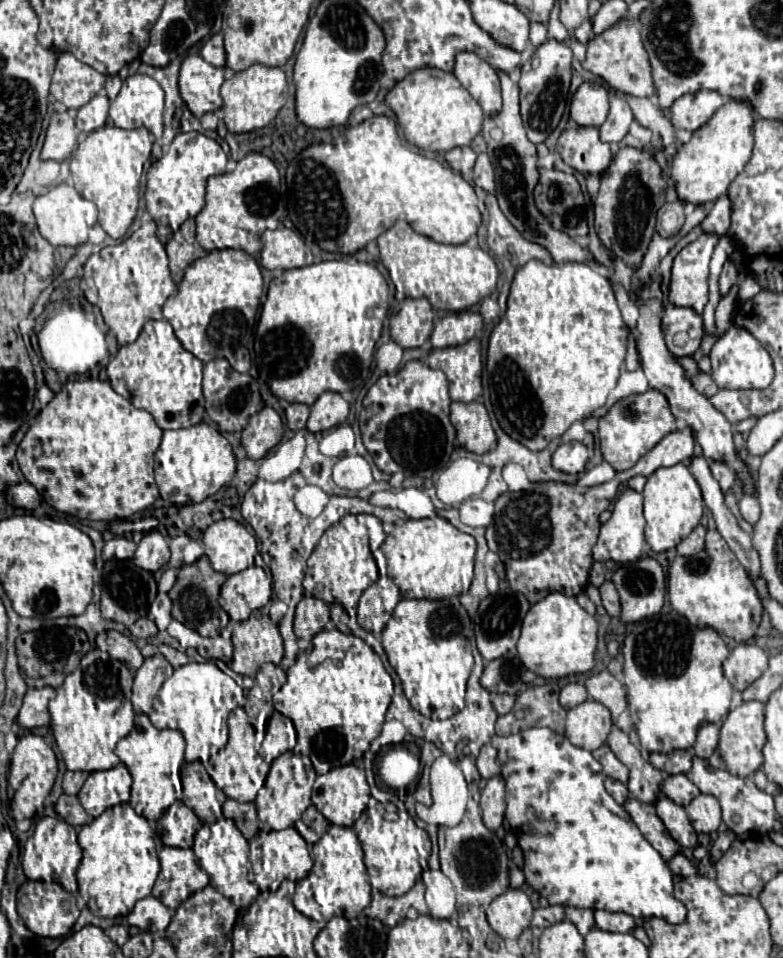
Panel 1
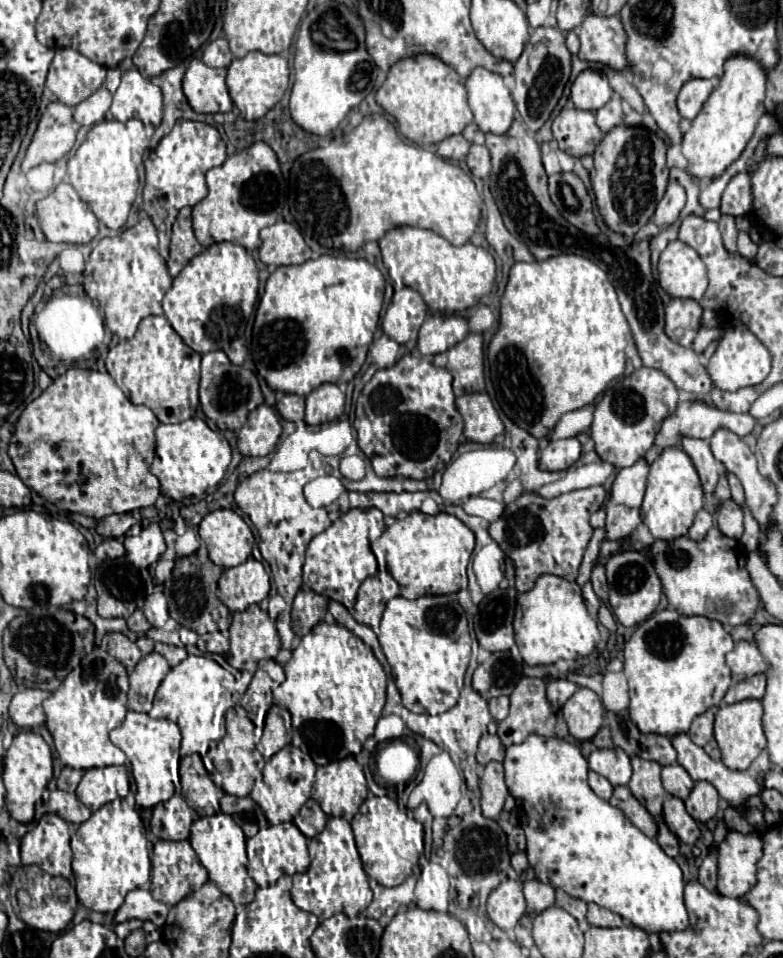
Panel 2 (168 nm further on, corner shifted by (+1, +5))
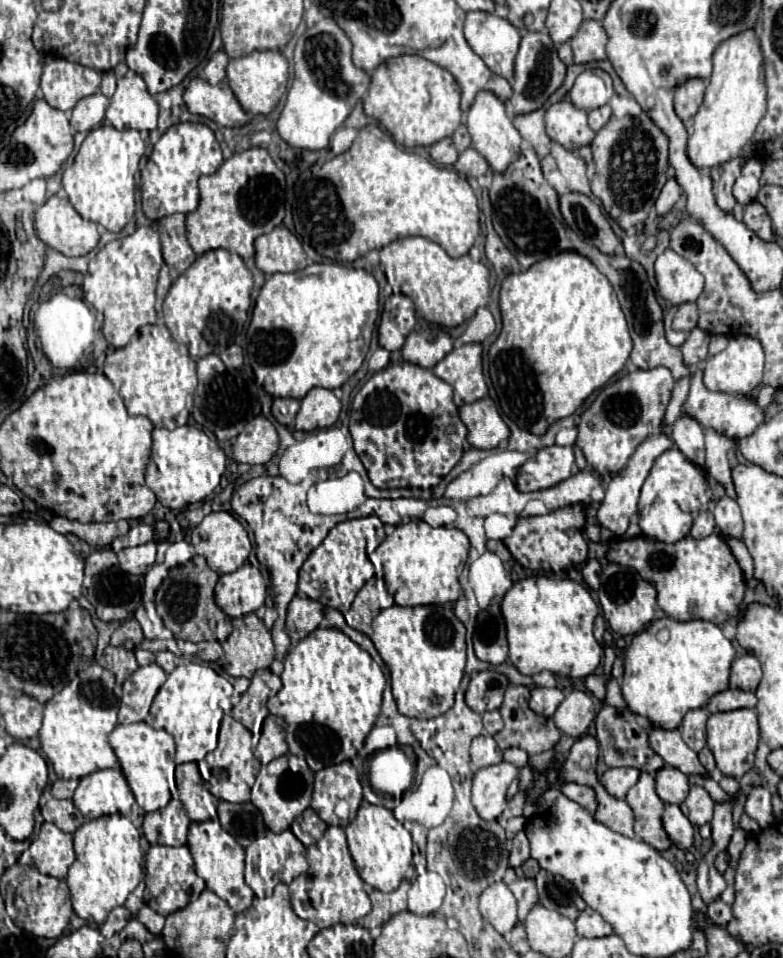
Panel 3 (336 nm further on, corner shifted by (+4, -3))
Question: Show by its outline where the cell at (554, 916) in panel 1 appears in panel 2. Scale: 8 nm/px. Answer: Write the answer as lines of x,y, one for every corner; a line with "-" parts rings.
526,879
522,891
526,899
526,915
532,919
554,905
554,887
542,883
540,879

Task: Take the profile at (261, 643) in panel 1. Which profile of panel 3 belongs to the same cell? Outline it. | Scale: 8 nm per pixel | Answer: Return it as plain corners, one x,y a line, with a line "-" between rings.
255,613
233,619
231,635
221,643
225,651
225,671
231,677
251,679
257,669
267,669
275,659
269,629

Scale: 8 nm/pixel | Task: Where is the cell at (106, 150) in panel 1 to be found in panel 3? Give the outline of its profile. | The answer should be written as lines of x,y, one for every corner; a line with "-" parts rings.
111,125
93,129
81,143
73,165
63,171
63,189
77,213
111,233
119,233
135,215
135,173
143,153
145,143
135,129
117,131

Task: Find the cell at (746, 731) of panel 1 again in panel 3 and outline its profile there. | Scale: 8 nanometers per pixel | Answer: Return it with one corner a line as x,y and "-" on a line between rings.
753,709
713,713
707,721
707,745
715,755
717,767
727,777
741,779
749,769
753,769
757,743
759,743
759,727
757,727
757,715

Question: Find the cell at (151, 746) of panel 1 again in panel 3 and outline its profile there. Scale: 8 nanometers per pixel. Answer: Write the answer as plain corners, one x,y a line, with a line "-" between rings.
133,723
133,725
117,725
109,735
109,743
111,743
111,747
113,747
113,751
115,751
115,755
117,755
119,763
121,763
121,771
123,771
123,775
125,775
125,779
127,779
127,783
129,783
129,787
131,787
137,803
139,803
139,807
143,811
157,811
157,809
165,807
173,798
171,791
178,792
175,783
176,764
173,761
173,757
175,757
175,741
173,741
173,737
163,729
149,727
147,723

